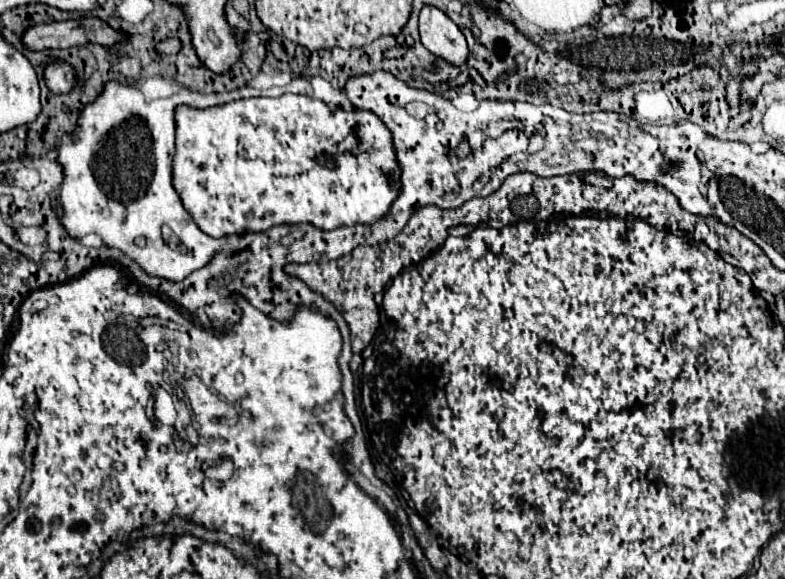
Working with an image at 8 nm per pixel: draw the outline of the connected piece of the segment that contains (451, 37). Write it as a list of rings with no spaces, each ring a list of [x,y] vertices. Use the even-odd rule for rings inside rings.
[[[425,5],[419,13],[421,43],[437,57],[443,57],[451,65],[463,65],[469,57],[467,41],[459,27],[433,5]]]

